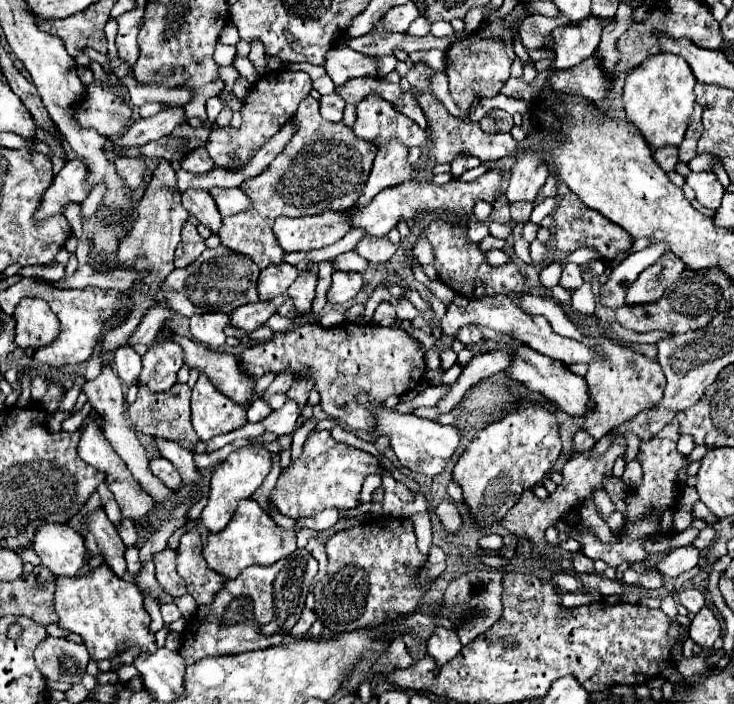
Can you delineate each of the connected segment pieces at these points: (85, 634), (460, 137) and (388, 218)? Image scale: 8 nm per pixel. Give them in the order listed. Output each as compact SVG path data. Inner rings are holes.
M99 565L93 573L83 577L57 577L57 591L55 591L55 611L59 615L59 627L83 637L83 645L87 647L93 661L103 661L127 651L129 647L137 647L143 653L155 653L155 637L149 631L149 613L143 607L143 595L139 593L137 585L115 577L107 565Z
M415 63L405 75L409 85L419 91L417 101L419 101L419 107L421 107L425 119L427 119L431 145L425 153L425 159L429 159L431 163L451 163L459 155L473 155L473 157L479 157L481 163L487 163L487 161L497 161L505 155L513 155L515 149L519 149L519 143L513 141L513 137L509 133L485 133L485 131L481 131L479 123L453 117L445 109L445 105L431 93L431 89L429 89L429 77L431 75L433 75L433 69L427 63Z
M499 169L487 171L485 175L481 175L479 179L471 181L471 183L465 183L461 179L451 179L449 183L445 183L441 187L437 187L435 183L411 179L403 185L383 189L383 193L375 195L373 201L365 207L347 209L347 219L349 219L351 229L363 229L365 235L369 235L369 237L387 235L399 223L399 219L413 219L417 215L429 215L433 211L443 211L443 209L453 211L461 219L467 219L473 213L473 205L475 205L477 199L485 199L489 203L493 203L497 199L501 181L503 181L503 171L499 171Z

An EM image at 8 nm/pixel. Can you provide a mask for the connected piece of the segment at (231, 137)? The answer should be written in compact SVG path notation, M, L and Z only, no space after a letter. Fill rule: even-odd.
M275 71L261 75L243 103L241 127L219 127L215 123L209 127L209 139L205 147L215 167L229 171L241 169L257 153L257 149L261 149L283 127L283 123L295 115L299 103L309 95L311 89L311 79L303 71Z

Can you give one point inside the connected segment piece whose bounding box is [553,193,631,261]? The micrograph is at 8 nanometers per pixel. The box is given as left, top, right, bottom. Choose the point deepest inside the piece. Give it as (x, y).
(576, 226)

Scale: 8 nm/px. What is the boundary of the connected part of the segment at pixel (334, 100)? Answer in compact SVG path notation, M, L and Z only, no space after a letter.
M337 93L323 95L323 97L319 99L319 107L321 107L323 119L327 119L327 121L341 121L341 119L343 119L345 101L343 101Z

